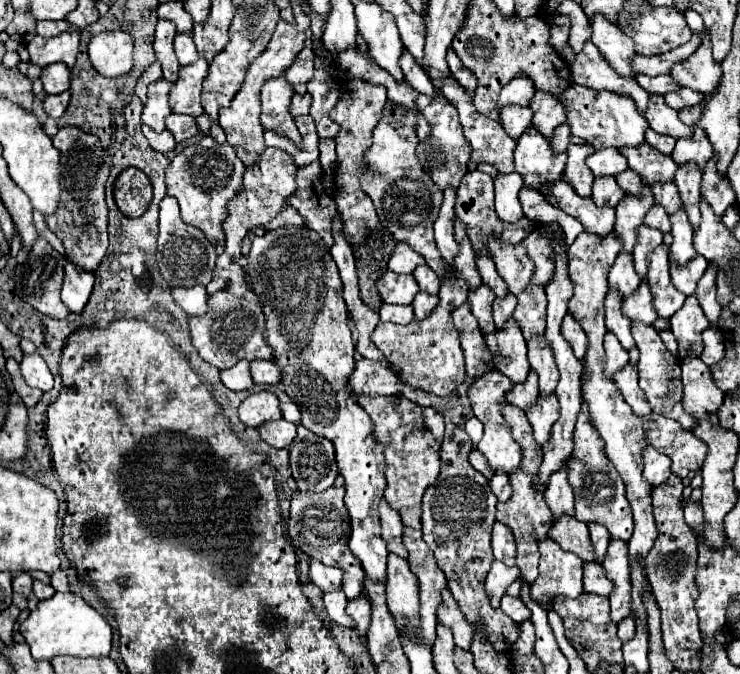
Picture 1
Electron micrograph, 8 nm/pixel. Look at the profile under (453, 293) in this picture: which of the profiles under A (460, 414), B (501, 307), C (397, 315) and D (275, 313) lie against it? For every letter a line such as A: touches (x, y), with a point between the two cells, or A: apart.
A: touches (463, 362)
B: apart
C: touches (396, 322)
D: touches (378, 347)

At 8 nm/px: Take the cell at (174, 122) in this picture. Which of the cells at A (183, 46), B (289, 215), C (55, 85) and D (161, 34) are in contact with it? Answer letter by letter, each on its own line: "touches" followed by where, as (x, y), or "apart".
A: apart
B: apart
C: apart
D: apart

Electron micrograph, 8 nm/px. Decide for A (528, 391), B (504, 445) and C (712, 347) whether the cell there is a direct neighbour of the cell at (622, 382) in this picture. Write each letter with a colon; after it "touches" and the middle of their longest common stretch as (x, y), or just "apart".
A: apart
B: apart
C: apart

